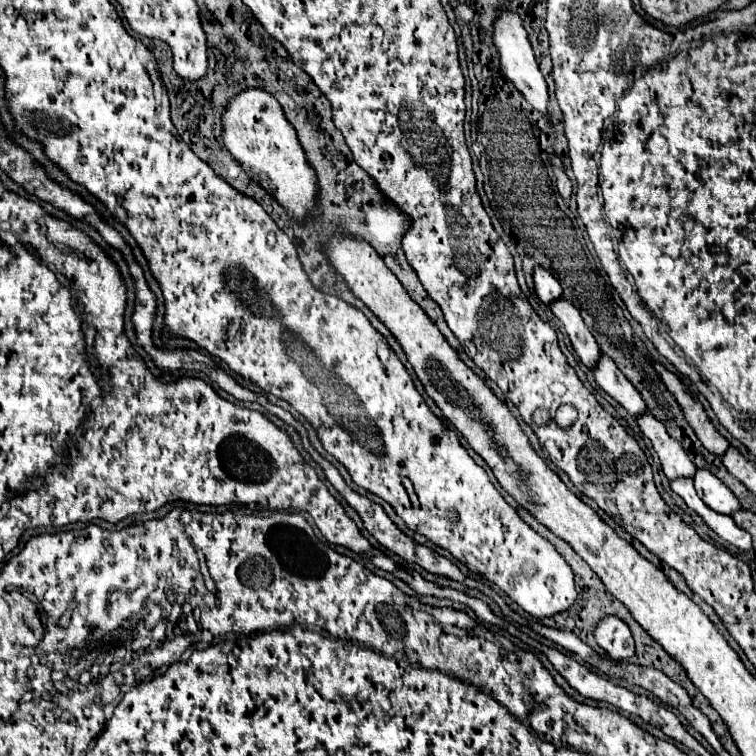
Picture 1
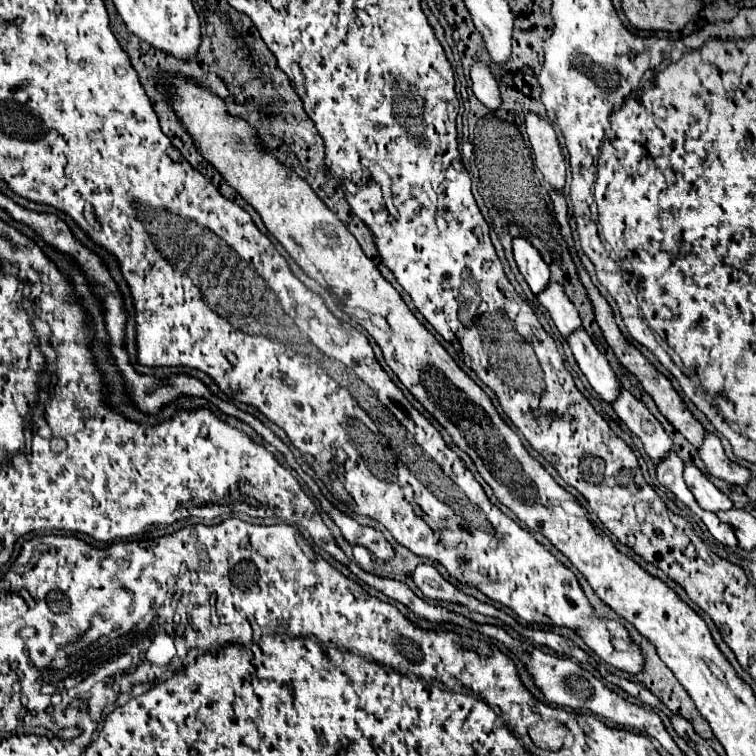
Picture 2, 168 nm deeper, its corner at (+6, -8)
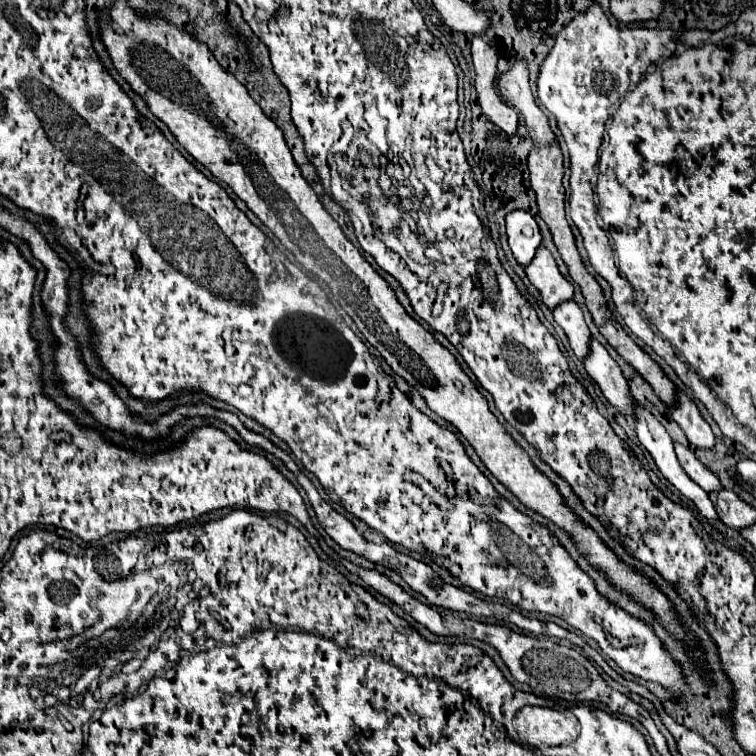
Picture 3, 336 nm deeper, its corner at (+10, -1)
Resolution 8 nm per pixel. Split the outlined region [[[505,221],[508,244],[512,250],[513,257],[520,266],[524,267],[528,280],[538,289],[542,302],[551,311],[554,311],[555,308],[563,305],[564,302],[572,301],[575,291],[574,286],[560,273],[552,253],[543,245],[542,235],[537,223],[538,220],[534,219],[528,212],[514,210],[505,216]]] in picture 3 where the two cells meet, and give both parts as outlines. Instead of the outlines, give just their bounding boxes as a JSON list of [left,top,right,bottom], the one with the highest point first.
[[505,210,543,266],[524,245,573,311]]

